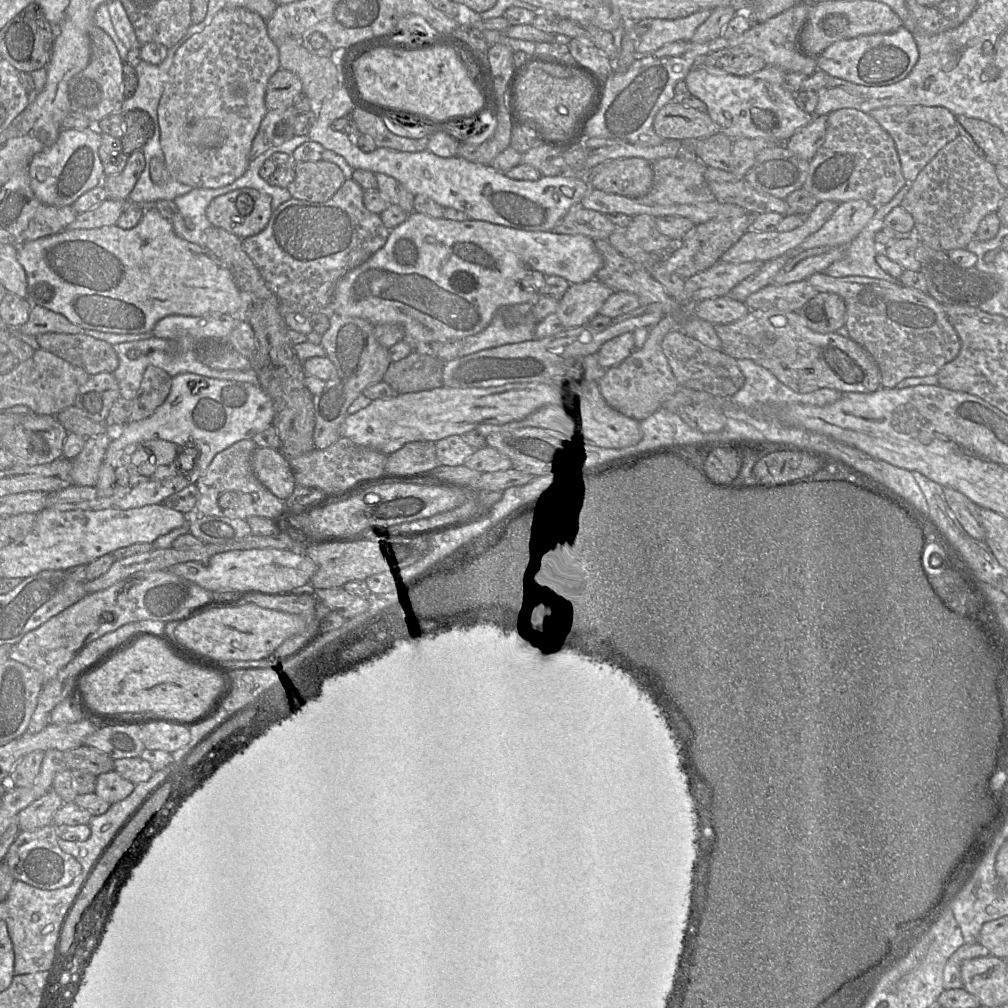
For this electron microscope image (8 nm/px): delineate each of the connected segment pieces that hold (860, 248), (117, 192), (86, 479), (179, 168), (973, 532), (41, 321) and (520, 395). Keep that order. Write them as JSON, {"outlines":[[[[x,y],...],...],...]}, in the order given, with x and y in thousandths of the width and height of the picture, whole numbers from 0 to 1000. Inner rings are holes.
{"outlines":[[[[899,182],[883,200],[872,205],[859,225],[839,244],[838,254],[824,262],[816,271],[829,276],[857,274],[890,281],[890,278],[879,271],[869,260],[872,247],[869,244],[868,234],[878,225],[877,218],[881,211],[888,205],[894,204],[903,186],[904,182]]],[[[135,149],[127,156],[124,167],[118,173],[103,174],[100,185],[107,197],[127,199],[128,193],[144,167],[144,156],[141,149]]],[[[107,430],[85,435],[81,447],[71,455],[72,481],[94,482],[105,446],[112,435]]],[[[228,8],[220,9],[214,13],[209,23],[197,33],[189,36],[184,43],[175,51],[172,63],[167,71],[167,78],[164,82],[161,95],[157,103],[156,118],[157,126],[159,128],[159,145],[163,153],[163,170],[161,171],[160,181],[167,179],[175,179],[190,187],[218,187],[231,182],[238,177],[245,169],[248,162],[248,150],[250,141],[257,129],[260,118],[264,114],[266,107],[263,103],[263,93],[265,82],[268,76],[277,69],[277,51],[276,46],[270,41],[265,33],[263,20],[255,13],[243,8]],[[204,117],[214,117],[218,120],[220,126],[223,128],[223,138],[215,146],[204,147],[197,146],[191,142],[187,141],[185,136],[185,126],[192,120]]],[[[936,483],[936,489],[939,501],[955,525],[966,535],[976,537],[977,526],[972,516],[972,503],[945,484]]],[[[33,303],[28,318],[20,325],[11,325],[9,328],[18,328],[22,331],[37,334],[44,330],[80,331],[82,326],[80,323],[70,320],[59,311],[42,304]]],[[[504,381],[482,385],[446,385],[438,383],[428,387],[395,391],[386,396],[373,396],[362,405],[344,412],[337,425],[337,433],[344,434],[353,440],[372,445],[386,451],[401,441],[412,438],[433,438],[447,432],[459,432],[476,421],[500,422],[522,415],[537,404],[553,397],[559,387],[540,382]]]]}

